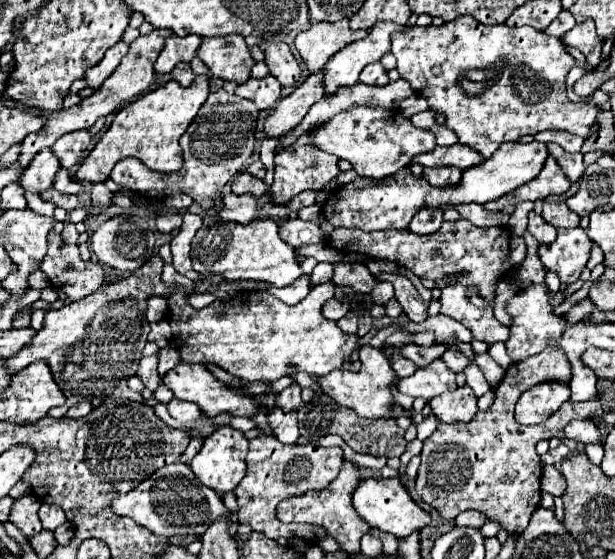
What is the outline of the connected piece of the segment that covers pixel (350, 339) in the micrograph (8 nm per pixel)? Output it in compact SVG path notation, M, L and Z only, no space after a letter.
M164 244L158 254L164 260L162 282L168 286L182 286L168 296L166 320L172 326L170 346L180 352L180 360L186 364L216 364L244 382L270 384L282 376L292 376L294 372L326 376L328 372L342 368L342 358L350 356L360 340L354 334L344 334L336 322L322 316L322 304L332 298L330 282L314 286L296 306L288 306L268 292L240 292L228 302L216 300L206 308L196 310L188 304L188 296L194 290L192 282L174 270L170 246Z

